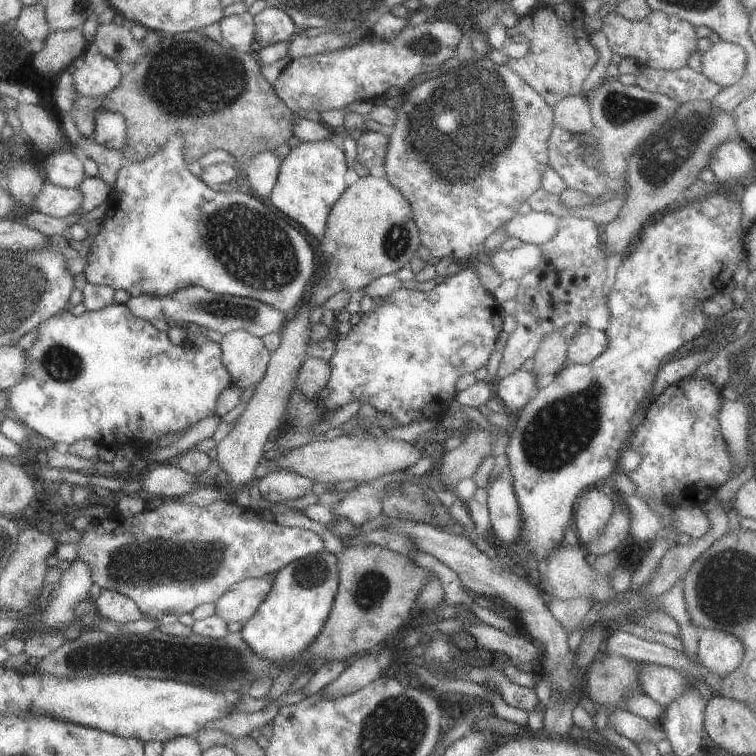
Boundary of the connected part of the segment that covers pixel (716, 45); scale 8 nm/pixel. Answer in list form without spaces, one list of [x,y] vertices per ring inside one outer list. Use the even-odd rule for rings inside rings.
[[[714,38],[708,50],[701,54],[700,72],[717,85],[728,87],[741,79],[747,65],[747,50],[739,44]]]

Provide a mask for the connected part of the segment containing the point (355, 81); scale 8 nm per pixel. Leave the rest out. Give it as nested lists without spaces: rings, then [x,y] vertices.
[[[430,19],[423,24],[413,26],[410,22],[392,39],[384,41],[371,31],[362,37],[355,45],[348,45],[338,50],[316,53],[315,55],[304,55],[295,59],[274,79],[271,84],[273,91],[280,100],[295,114],[306,114],[315,112],[319,114],[324,110],[334,108],[344,109],[351,102],[371,101],[373,98],[385,95],[389,88],[399,88],[402,90],[415,76],[422,72],[434,71],[448,58],[454,57],[454,53],[464,30],[455,23]]]

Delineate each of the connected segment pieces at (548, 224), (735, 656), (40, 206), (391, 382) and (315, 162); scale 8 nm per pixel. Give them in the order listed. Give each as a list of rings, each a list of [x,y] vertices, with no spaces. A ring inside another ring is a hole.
[[[531,211],[514,215],[503,226],[509,237],[520,239],[523,243],[544,244],[559,229],[561,217],[552,213]]]
[[[718,629],[699,632],[696,658],[711,673],[725,677],[741,665],[744,645],[733,634]]]
[[[46,182],[35,198],[34,210],[59,219],[73,216],[83,203],[83,194],[79,188],[67,189]]]
[[[461,269],[455,275],[445,276],[429,291],[397,290],[384,298],[384,306],[376,305],[374,310],[361,314],[360,321],[358,324],[351,326],[348,334],[333,334],[335,351],[332,358],[327,360],[330,365],[330,378],[326,382],[326,386],[314,398],[317,398],[325,413],[336,412],[349,402],[360,402],[361,405],[370,404],[370,406],[374,406],[377,412],[390,416],[391,422],[394,424],[393,426],[406,426],[406,424],[426,419],[439,421],[448,412],[447,407],[455,400],[457,395],[455,384],[458,378],[467,372],[474,373],[479,368],[487,366],[488,357],[494,352],[494,344],[496,344],[496,340],[498,340],[502,330],[501,324],[504,313],[500,305],[496,298],[494,298],[494,295],[484,289],[478,278],[478,273],[470,269]]]
[[[326,139],[318,142],[299,142],[295,147],[291,146],[290,153],[281,160],[280,170],[278,171],[277,181],[270,193],[268,200],[275,208],[290,216],[304,226],[310,234],[320,238],[327,226],[327,216],[330,214],[332,206],[340,198],[340,195],[348,188],[344,181],[344,175],[348,170],[348,164],[344,157],[339,140]]]

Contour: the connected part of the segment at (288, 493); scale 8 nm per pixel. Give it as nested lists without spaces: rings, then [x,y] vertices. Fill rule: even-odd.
[[[275,468],[270,469],[258,480],[261,496],[270,502],[282,502],[310,493],[313,480],[297,472]]]

